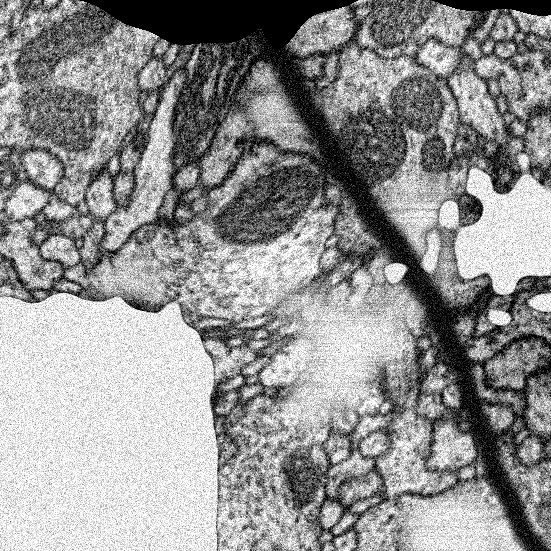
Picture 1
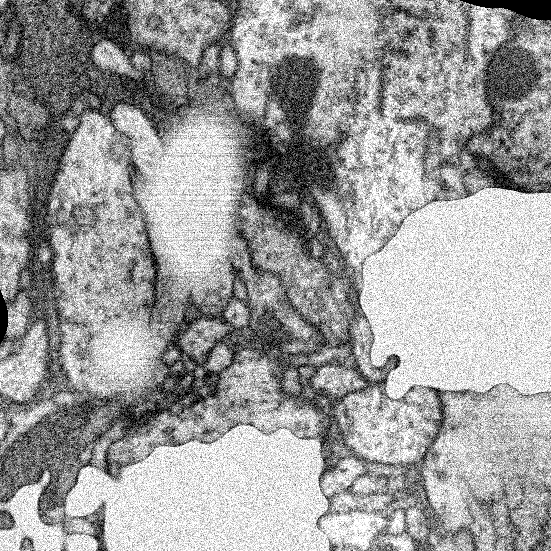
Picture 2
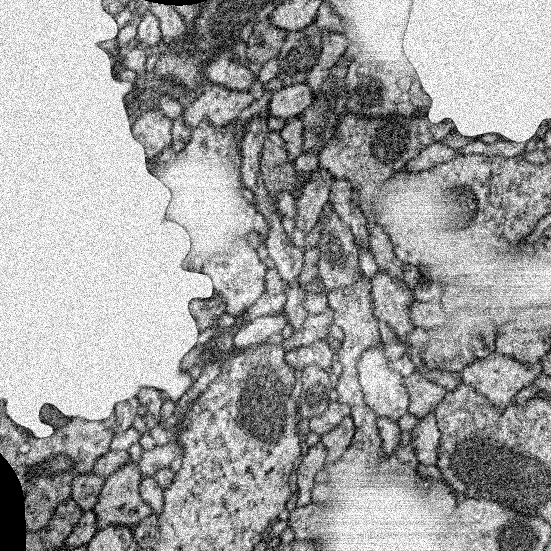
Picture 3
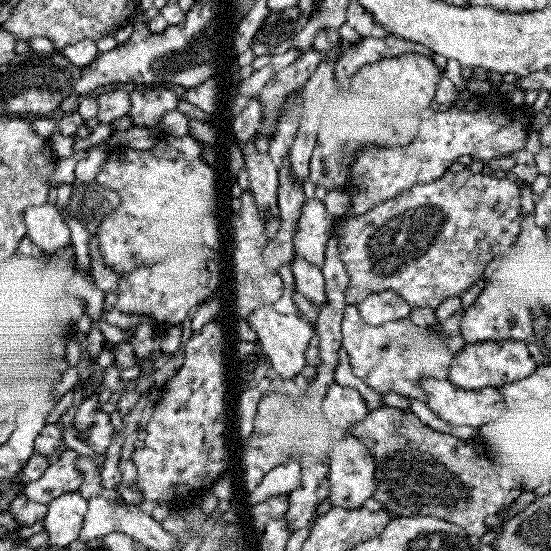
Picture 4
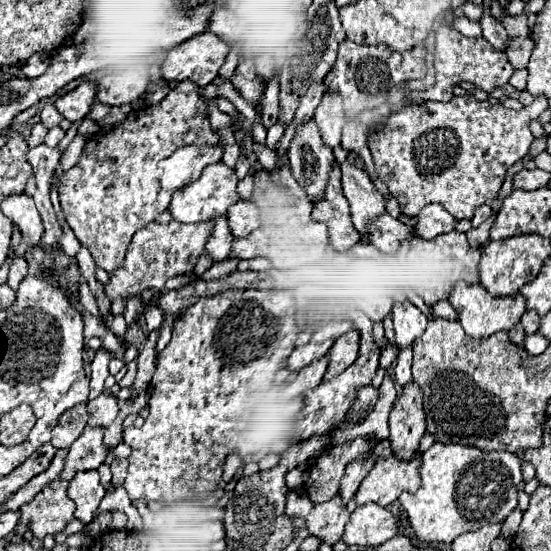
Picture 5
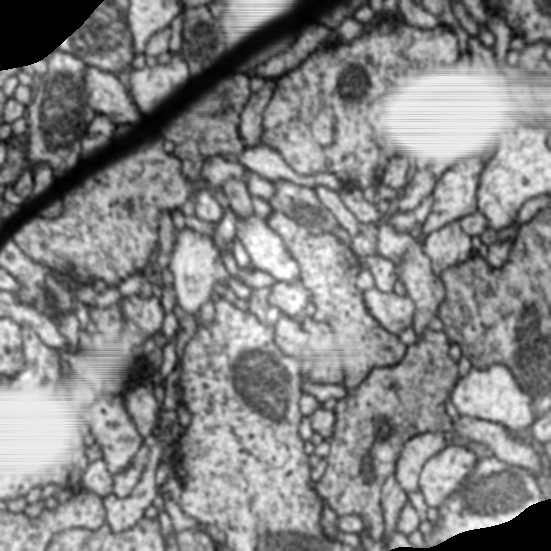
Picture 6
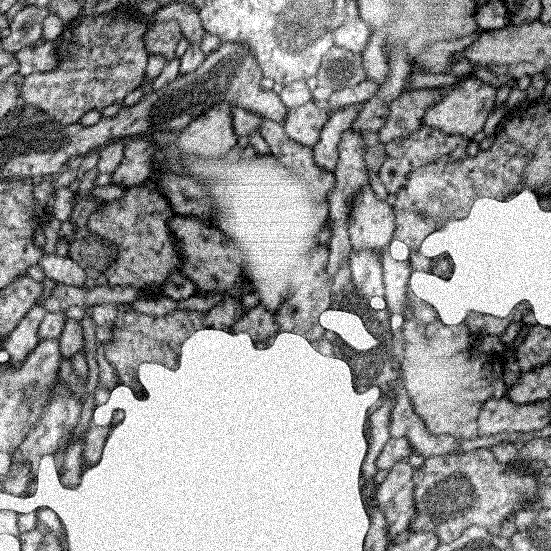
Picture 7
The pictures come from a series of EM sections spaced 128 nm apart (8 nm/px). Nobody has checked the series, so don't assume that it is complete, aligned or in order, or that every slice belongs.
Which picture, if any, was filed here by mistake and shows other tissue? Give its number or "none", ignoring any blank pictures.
2

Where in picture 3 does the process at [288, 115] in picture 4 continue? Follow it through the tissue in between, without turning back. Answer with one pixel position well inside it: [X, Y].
[315, 197]

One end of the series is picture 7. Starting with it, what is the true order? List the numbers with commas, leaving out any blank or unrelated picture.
7, 4, 5, 3, 6, 1

